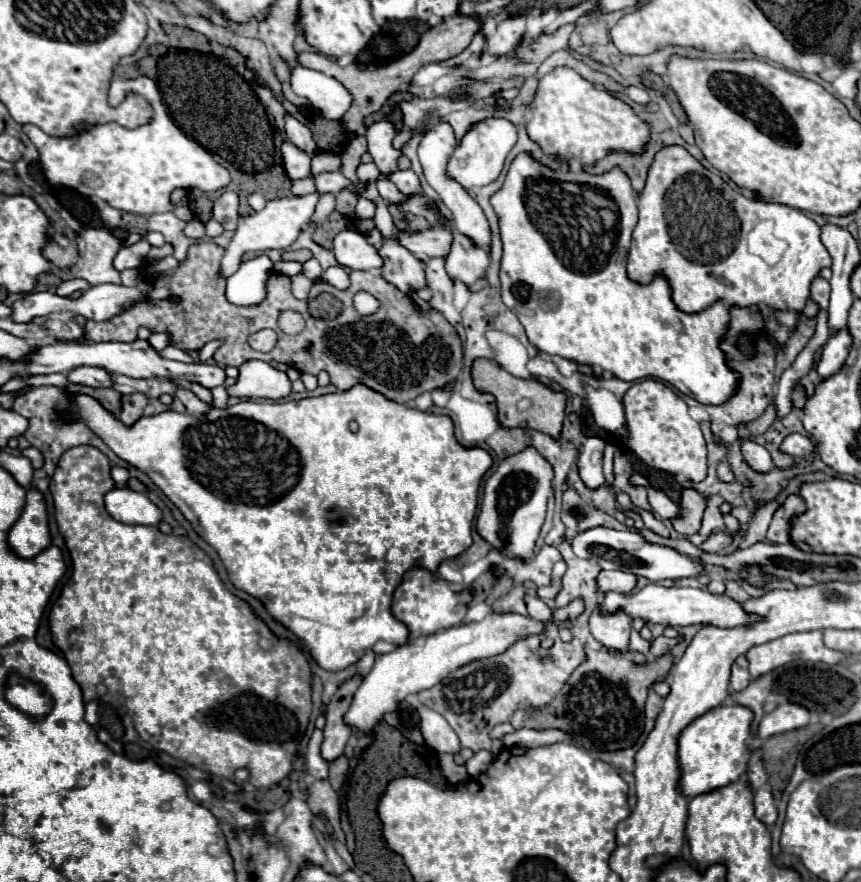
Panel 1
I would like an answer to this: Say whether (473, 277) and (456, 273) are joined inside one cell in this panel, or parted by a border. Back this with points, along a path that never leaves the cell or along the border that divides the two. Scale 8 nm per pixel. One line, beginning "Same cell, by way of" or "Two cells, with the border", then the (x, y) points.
Same cell, by way of (464, 273)

